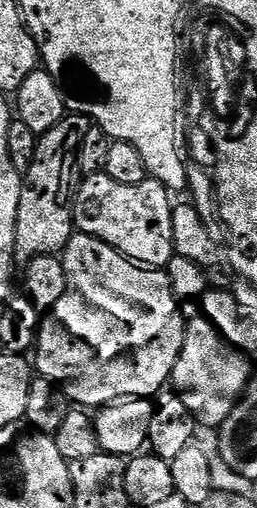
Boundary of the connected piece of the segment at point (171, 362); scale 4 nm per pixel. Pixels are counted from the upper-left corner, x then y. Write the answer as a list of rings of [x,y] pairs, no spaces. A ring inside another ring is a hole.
[[[78,232],[72,234],[61,257],[67,287],[65,296],[57,300],[39,327],[39,336],[33,347],[33,366],[38,377],[62,384],[62,393],[83,408],[155,396],[163,385],[166,387],[170,383],[177,356],[183,347],[185,325],[185,314],[179,311],[181,303],[169,284],[166,269],[148,268],[133,262],[101,239]]]

